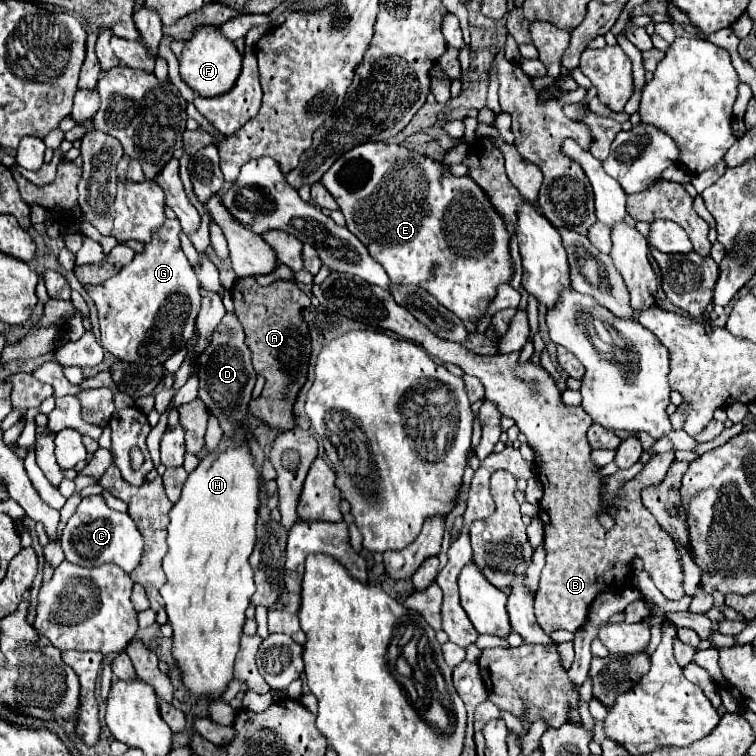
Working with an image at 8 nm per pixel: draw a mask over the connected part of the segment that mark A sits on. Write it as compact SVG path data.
M253 277L237 279L231 289L235 315L241 321L247 347L253 351L253 367L257 375L265 377L265 387L261 397L249 403L249 411L263 421L269 429L287 431L297 427L293 405L297 401L299 389L307 381L309 357L311 357L311 337L309 327L303 319L303 309L311 305L311 299L295 285L295 281L275 281L269 287L257 285Z

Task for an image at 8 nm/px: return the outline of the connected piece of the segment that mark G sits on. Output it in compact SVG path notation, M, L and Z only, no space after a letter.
M177 219L165 221L165 225L153 235L153 241L145 245L145 251L141 255L135 255L133 261L125 265L117 275L113 275L101 285L85 287L99 311L101 345L117 359L129 363L151 363L151 365L165 363L183 343L187 343L193 337L195 317L201 307L201 287L191 263L181 251L179 231L181 225L177 223Z

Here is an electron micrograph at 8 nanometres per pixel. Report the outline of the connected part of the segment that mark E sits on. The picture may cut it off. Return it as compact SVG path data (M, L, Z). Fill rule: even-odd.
M369 141L343 153L323 175L321 183L339 203L347 219L347 229L367 247L369 255L381 263L393 283L425 287L459 319L477 321L493 301L497 285L511 281L509 233L505 231L501 215L493 211L485 193L469 177L453 177L445 165L401 145ZM433 263L439 263L435 271Z

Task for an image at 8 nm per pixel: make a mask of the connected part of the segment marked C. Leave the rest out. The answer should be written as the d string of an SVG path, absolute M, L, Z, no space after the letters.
M101 495L85 497L75 515L67 521L61 547L65 551L65 559L83 567L95 567L103 563L117 563L125 573L131 573L143 555L143 537L135 525L135 521L127 513L119 513L107 507Z

